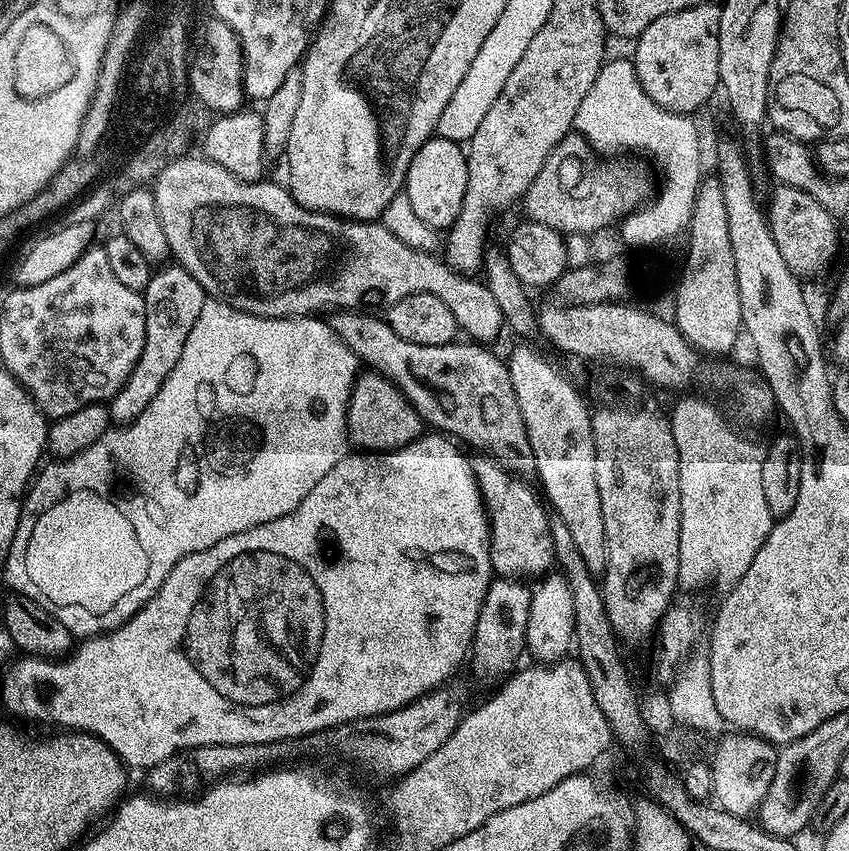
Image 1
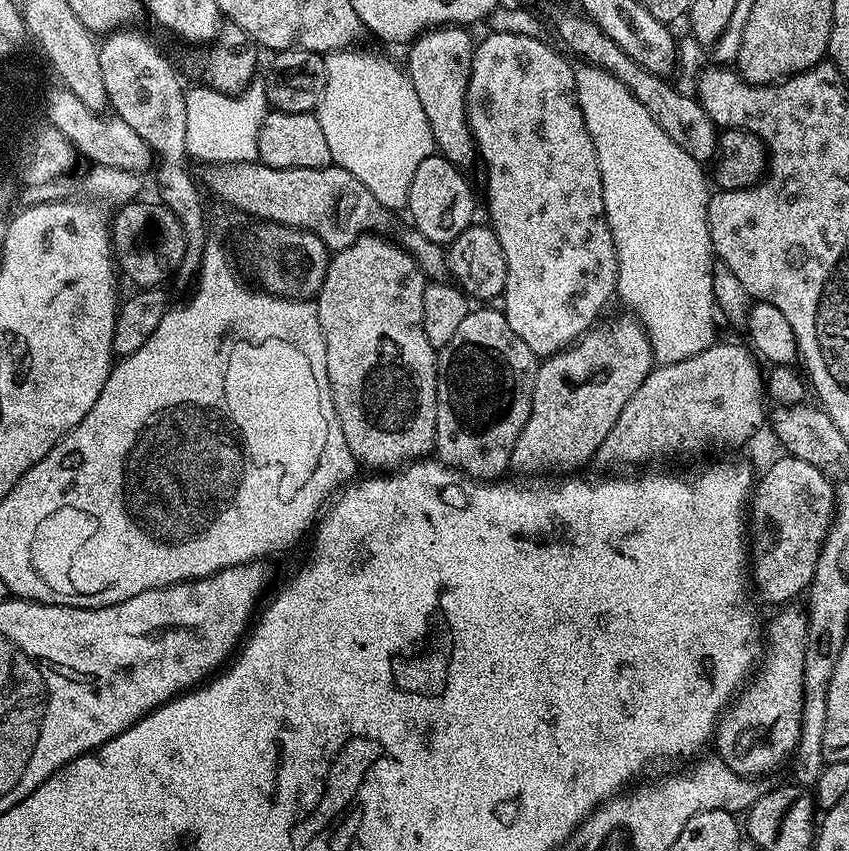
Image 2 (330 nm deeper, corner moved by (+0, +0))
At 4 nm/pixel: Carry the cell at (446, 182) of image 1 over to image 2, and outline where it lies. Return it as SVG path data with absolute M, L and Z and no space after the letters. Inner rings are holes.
M439 154L427 156L414 170L414 182L410 182L407 211L412 212L415 231L430 238L434 243L447 246L462 234L462 230L473 227L472 215L476 212L476 200L472 188L464 181L465 173Z

